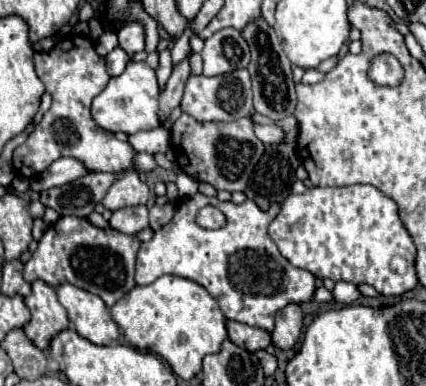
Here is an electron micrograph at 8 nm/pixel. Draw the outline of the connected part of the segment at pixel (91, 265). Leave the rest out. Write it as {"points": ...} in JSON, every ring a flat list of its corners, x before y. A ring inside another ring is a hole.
{"points":[[61,216,51,224,43,238,39,240,37,250,23,268,23,278,27,282,43,280,45,284,57,288,59,284,73,284,91,294,97,294,107,308,121,300,135,286,135,256,141,242,137,236,127,236,113,228,101,230,93,226,87,218,79,216]]}

